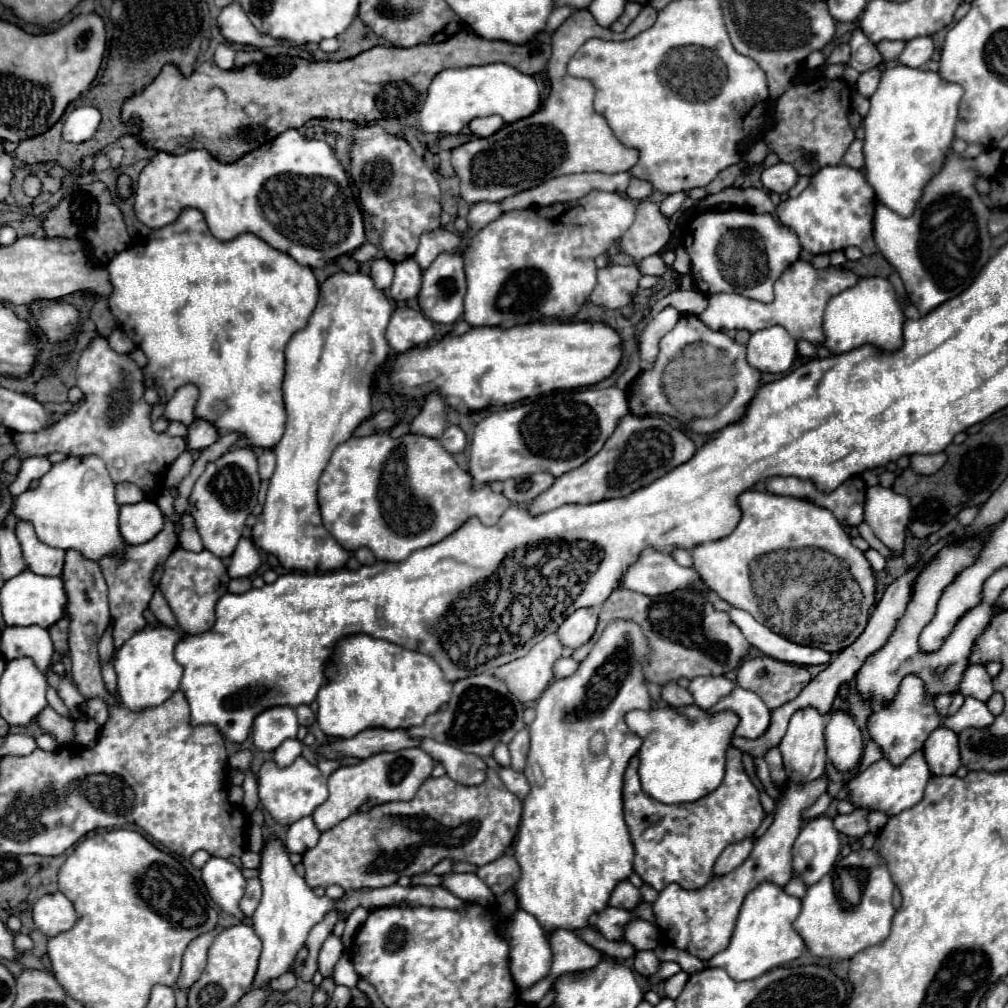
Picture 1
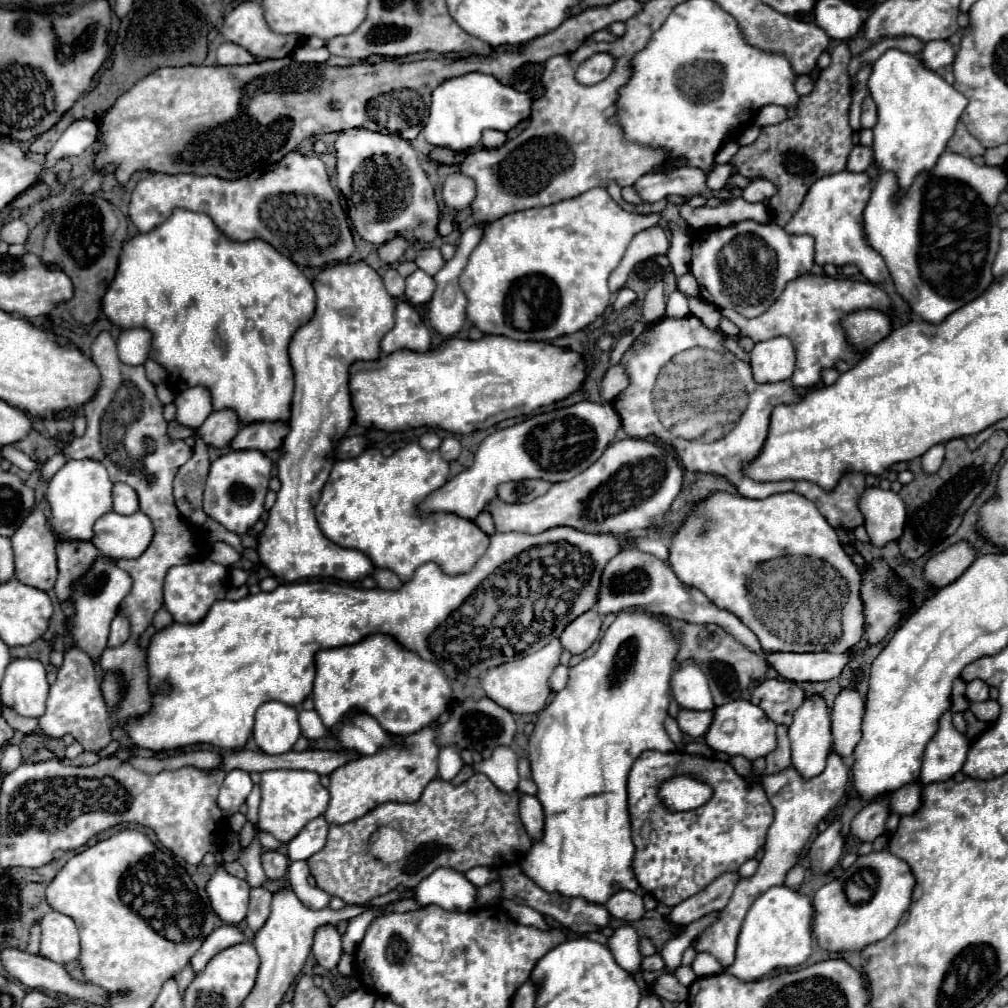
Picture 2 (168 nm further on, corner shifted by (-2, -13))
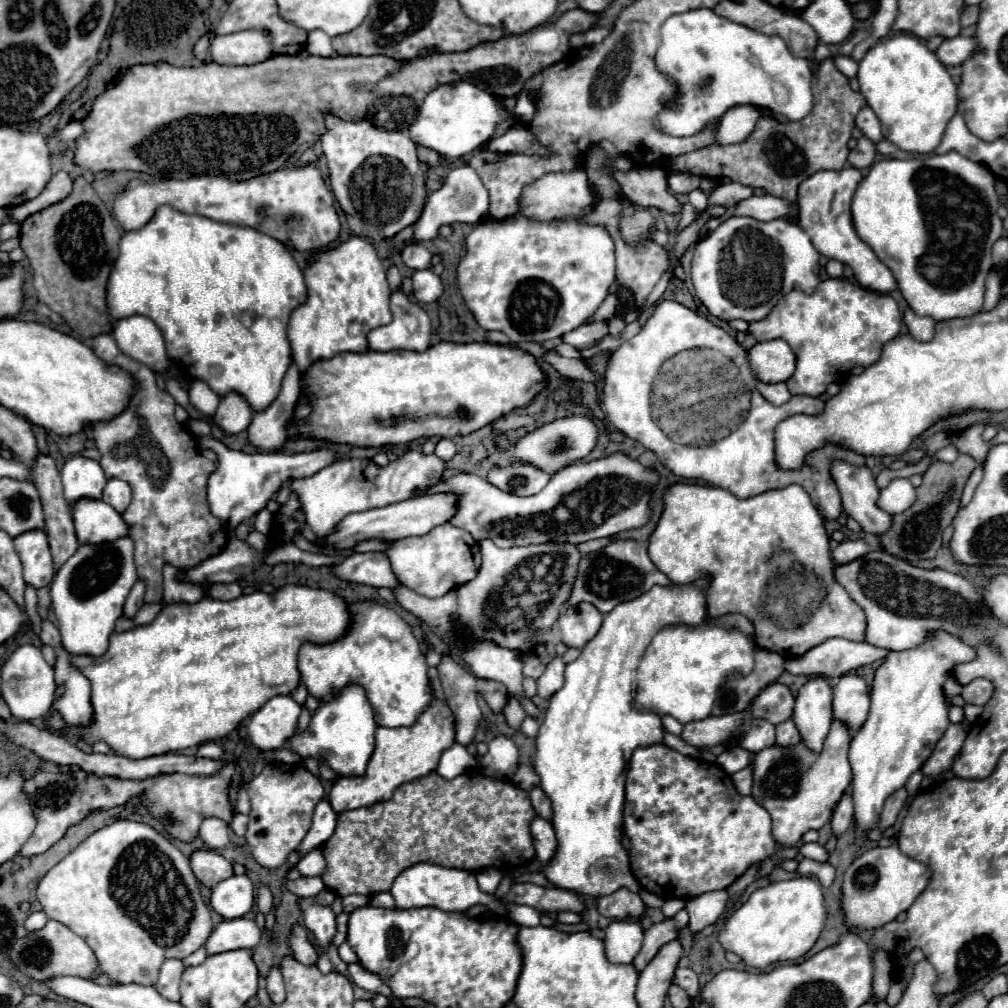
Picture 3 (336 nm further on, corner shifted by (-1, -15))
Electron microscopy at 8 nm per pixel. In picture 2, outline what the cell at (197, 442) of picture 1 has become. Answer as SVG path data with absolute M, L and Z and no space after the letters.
M219 410L213 412L203 426L197 428L197 436L213 448L227 448L229 442L233 440L233 436L239 432L241 424L235 416L233 410Z

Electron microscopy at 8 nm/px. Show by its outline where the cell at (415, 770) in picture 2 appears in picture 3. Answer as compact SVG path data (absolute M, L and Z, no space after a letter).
M432 698L428 708L418 714L418 720L414 726L400 726L400 728L384 728L380 726L376 730L376 750L370 758L366 776L360 778L340 778L332 790L330 790L330 804L336 814L346 810L356 810L364 806L372 806L382 800L390 800L394 790L410 780L416 780L420 776L430 774L436 770L438 760L444 750L448 750L454 744L456 732L454 732L454 714L450 712L446 700Z

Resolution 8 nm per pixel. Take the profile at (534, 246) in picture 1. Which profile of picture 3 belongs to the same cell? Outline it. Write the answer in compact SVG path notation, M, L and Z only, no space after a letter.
M516 218L512 222L480 222L466 238L466 256L458 264L458 288L484 330L500 330L512 342L544 342L582 326L604 302L614 282L614 242L602 226L580 224L578 218L532 222Z

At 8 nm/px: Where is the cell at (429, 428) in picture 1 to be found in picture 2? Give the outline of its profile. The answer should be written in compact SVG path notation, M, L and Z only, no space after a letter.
M425 432L425 434L419 438L419 444L421 444L425 450L437 450L439 444L441 444L441 438L439 438L435 432Z

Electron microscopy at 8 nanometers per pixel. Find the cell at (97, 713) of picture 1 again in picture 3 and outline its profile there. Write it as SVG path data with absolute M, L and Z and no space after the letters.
M130 536L104 544L82 544L52 580L52 606L58 618L62 644L70 654L102 656L108 650L110 634L122 616L126 596L138 580L134 566L134 540Z

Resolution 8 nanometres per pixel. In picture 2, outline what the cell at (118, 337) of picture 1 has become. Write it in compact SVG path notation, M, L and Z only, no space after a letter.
M141 328L123 330L117 340L119 360L129 366L143 364L149 354L149 342L151 342L151 334L147 330L141 330Z

